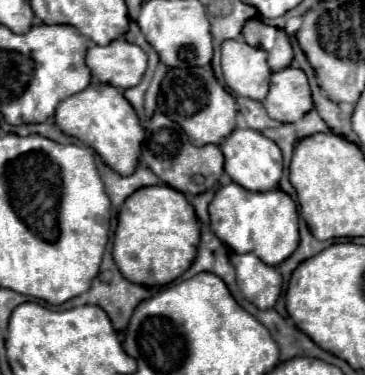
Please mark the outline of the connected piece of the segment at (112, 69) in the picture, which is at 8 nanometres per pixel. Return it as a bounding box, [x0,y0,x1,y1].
[86,37,146,89]

